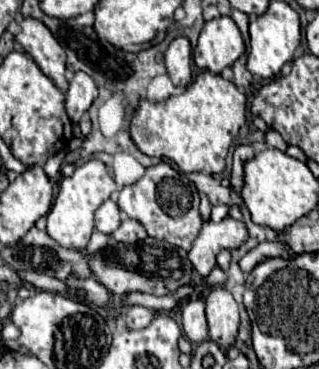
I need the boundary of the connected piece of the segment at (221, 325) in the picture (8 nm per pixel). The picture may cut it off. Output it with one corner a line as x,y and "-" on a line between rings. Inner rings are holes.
222,285
214,287
204,299
204,303
206,303
210,341
214,341
222,349
228,349
230,345
234,345
238,335
238,325
240,325
238,303
234,301
232,293

